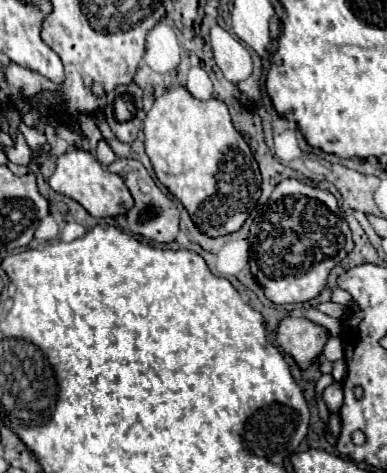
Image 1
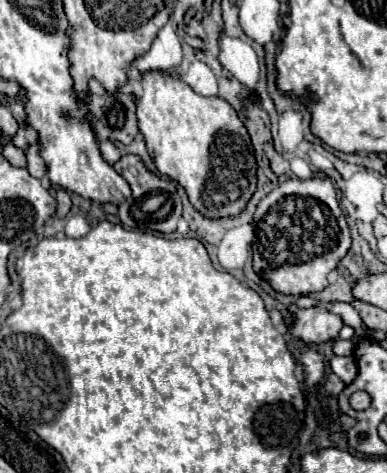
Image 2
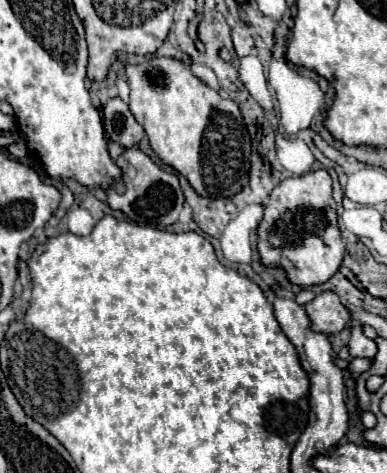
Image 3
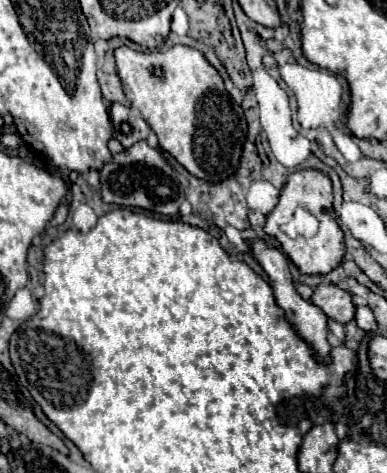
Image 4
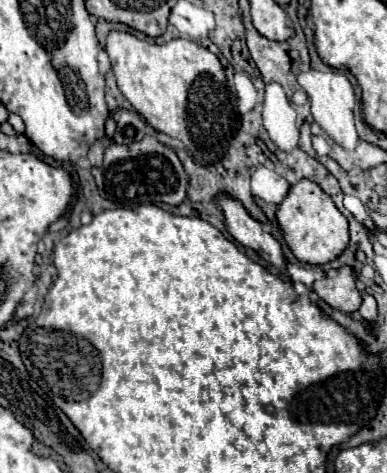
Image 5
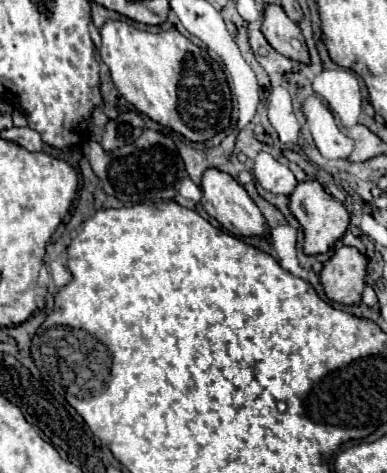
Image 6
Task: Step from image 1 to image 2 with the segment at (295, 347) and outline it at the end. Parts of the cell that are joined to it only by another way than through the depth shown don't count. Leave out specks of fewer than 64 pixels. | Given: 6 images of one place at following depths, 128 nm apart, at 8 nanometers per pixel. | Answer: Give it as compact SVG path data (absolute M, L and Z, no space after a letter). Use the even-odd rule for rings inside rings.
M314 306L308 310L296 310L288 330L292 338L302 340L306 346L310 346L310 344L322 344L336 338L342 326L344 322L340 316L330 314L326 308Z

